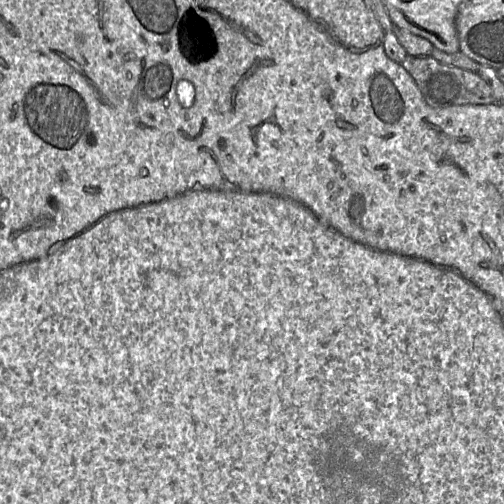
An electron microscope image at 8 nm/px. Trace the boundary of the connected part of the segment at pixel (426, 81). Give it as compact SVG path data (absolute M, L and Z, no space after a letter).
M407 55L401 65L414 79L426 103L433 108L498 103L490 85L477 72L443 64L431 55Z

